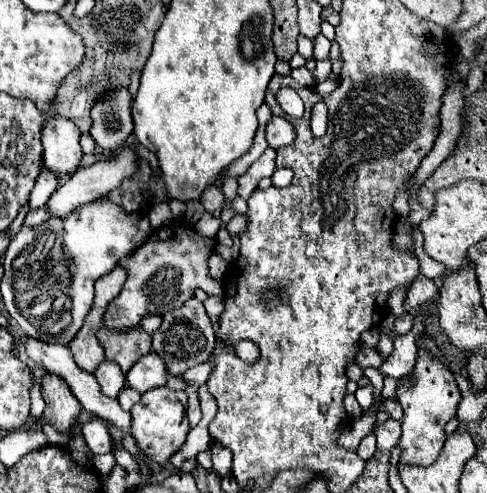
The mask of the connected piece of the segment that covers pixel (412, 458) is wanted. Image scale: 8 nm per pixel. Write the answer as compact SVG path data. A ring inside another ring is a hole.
M420 348L418 358L414 364L414 370L408 376L410 384L400 386L396 390L396 400L400 402L404 410L404 420L402 420L402 438L398 446L404 450L400 462L406 464L432 464L436 462L444 440L446 432L444 426L450 418L454 418L458 402L460 402L460 390L454 380L454 374L428 350Z

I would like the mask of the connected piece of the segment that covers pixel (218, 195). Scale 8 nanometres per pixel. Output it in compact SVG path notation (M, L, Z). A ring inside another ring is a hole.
M216 184L208 186L208 190L204 190L204 194L200 196L200 204L204 206L206 212L222 210L222 206L224 206L224 194L222 194L222 190Z

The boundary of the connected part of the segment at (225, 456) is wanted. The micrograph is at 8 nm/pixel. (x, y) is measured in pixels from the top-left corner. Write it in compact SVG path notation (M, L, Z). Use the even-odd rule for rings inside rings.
M210 438L210 452L212 452L214 470L216 470L220 476L230 474L230 468L232 468L232 452L226 450L222 444L218 444L218 442L212 440L212 438Z

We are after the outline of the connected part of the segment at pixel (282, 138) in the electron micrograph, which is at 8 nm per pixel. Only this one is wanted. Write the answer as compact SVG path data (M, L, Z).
M272 116L268 126L266 126L266 142L270 148L278 150L282 146L292 144L292 138L296 138L296 134L292 134L292 124L284 118L276 118Z

